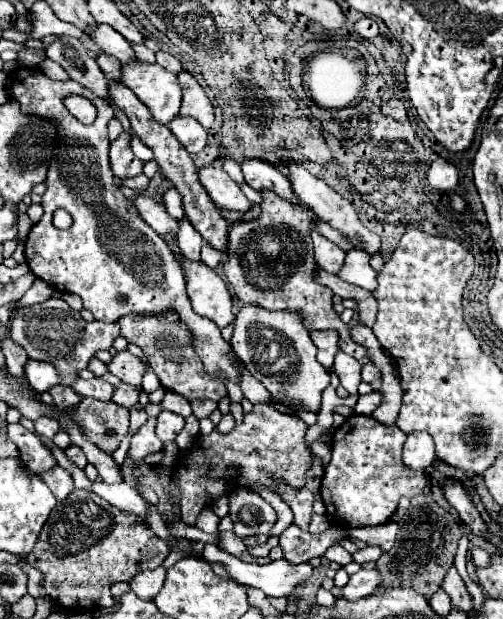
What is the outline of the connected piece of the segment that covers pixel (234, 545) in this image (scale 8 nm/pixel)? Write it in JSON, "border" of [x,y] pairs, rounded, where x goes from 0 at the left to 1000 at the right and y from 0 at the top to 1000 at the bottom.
{"border":[[[447,858],[447,861],[435,861],[439,868],[439,877],[435,884],[447,887],[447,890],[459,890],[459,897],[471,897],[475,903],[483,906],[499,906],[499,910],[539,910],[535,900],[503,900],[491,884],[483,880],[483,874],[463,861],[463,858]]]}

